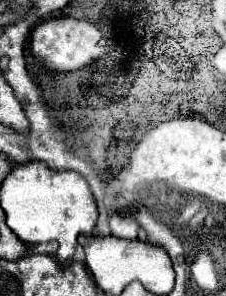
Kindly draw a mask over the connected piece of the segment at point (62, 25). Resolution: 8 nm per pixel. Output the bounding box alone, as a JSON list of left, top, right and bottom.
[30,16,108,72]

